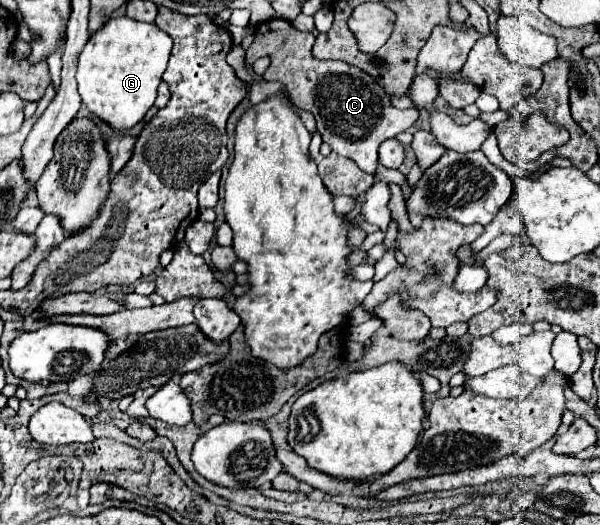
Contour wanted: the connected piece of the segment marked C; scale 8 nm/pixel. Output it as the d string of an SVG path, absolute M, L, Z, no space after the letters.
M274 18L256 28L254 42L246 50L246 64L254 64L258 58L270 56L272 64L264 78L282 82L288 88L294 106L314 114L316 130L320 132L322 140L330 144L332 152L354 160L366 174L376 174L378 146L384 140L394 138L398 132L408 130L416 122L418 110L394 108L388 94L360 68L346 62L314 58L314 40L316 38L312 32L298 32L290 22Z

